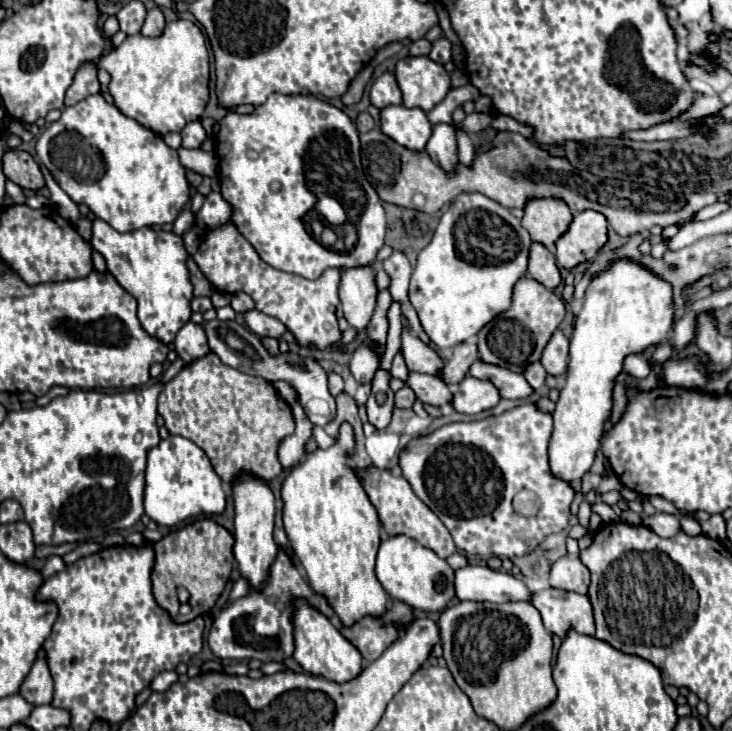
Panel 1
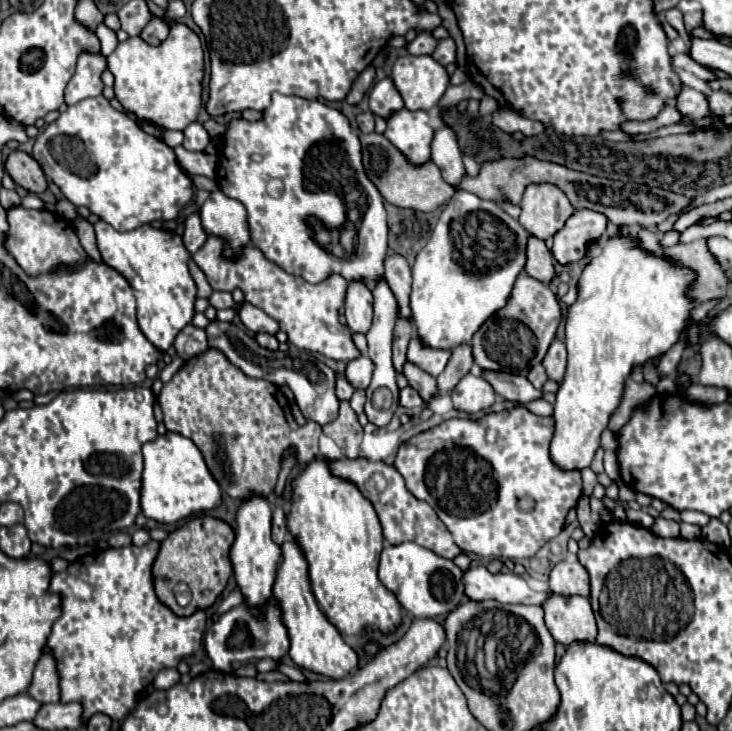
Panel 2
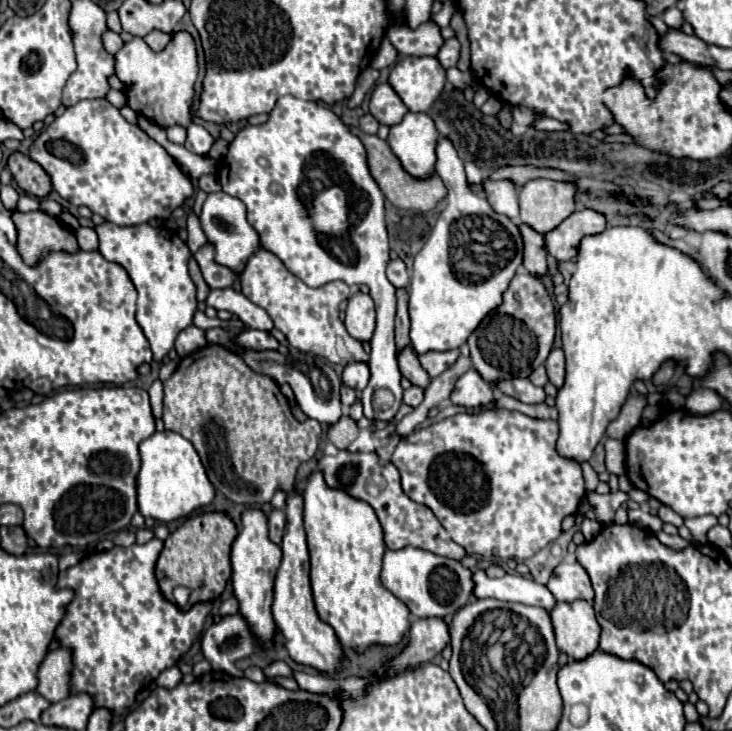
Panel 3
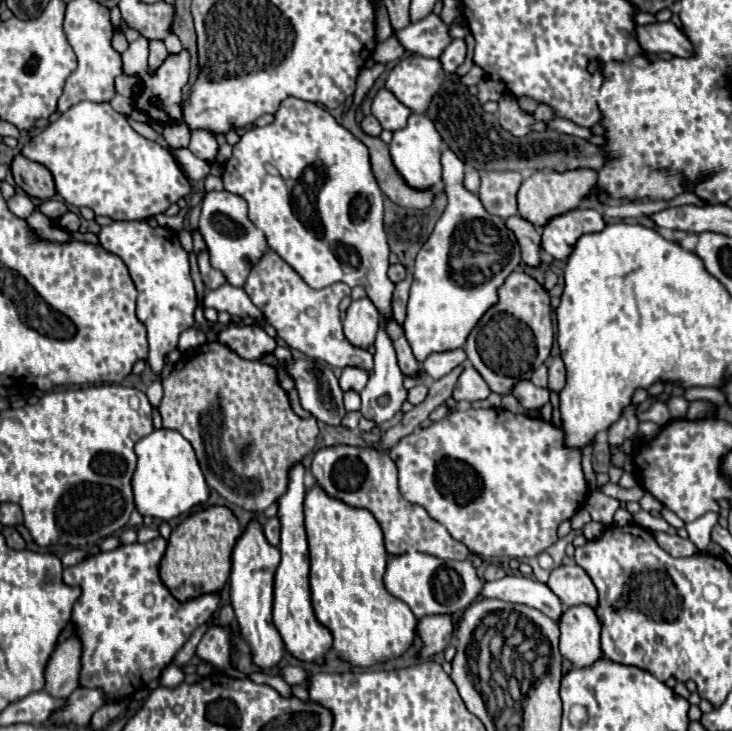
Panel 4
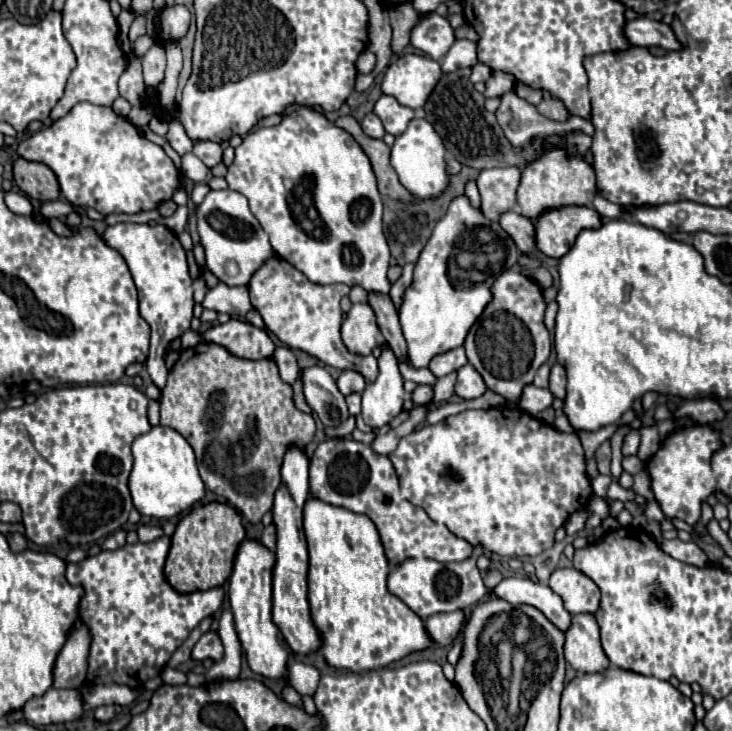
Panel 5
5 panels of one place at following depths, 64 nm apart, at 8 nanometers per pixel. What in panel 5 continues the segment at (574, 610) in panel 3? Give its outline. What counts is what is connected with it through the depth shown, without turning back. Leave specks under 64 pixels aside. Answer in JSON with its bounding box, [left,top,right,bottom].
[564,614,610,672]

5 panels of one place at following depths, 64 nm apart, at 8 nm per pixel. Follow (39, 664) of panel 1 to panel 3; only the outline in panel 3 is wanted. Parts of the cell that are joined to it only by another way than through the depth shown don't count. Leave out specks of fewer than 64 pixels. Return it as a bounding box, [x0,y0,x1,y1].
[36,648,70,702]

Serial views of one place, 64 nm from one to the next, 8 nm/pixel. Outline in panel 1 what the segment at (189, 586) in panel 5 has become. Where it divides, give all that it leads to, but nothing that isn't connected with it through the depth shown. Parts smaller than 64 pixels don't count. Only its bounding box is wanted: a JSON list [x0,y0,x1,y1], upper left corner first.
[152,518,234,624]

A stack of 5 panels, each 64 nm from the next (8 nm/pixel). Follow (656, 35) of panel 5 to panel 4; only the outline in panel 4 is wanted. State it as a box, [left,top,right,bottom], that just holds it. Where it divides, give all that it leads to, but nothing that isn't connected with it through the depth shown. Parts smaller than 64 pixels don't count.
[636,22,692,56]

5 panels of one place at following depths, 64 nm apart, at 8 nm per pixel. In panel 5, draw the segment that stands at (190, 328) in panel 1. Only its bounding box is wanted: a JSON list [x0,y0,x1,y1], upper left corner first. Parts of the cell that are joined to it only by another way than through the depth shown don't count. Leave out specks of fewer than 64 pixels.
[180,330,204,350]

